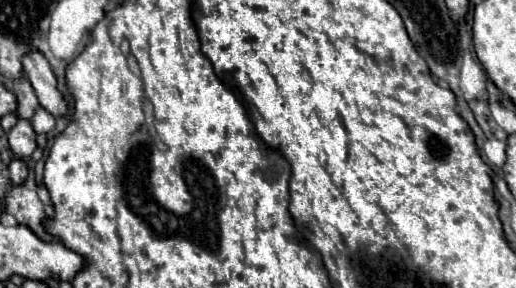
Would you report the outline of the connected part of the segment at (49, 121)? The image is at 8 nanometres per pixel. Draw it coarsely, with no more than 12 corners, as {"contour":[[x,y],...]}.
{"contour":[[45,108],[35,112],[31,124],[37,134],[55,128],[55,118]]}

